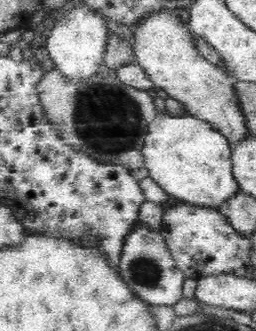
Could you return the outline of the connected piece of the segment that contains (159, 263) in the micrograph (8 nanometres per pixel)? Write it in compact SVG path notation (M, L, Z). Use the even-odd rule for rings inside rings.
M138 222L135 229L126 237L118 265L125 283L141 298L152 305L175 305L183 299L183 283L186 275L177 267L169 255L168 247L160 232L153 232Z

